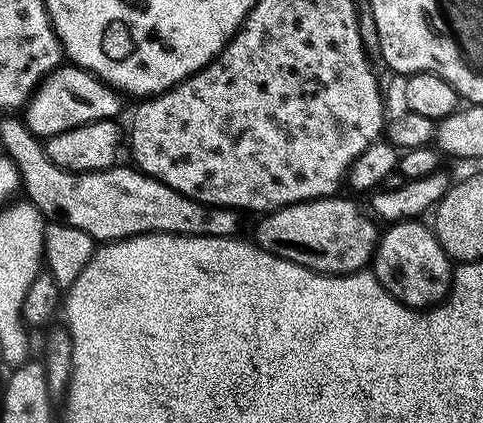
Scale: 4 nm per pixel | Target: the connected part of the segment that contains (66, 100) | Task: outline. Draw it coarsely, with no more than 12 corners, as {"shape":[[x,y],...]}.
{"shape":[[64,62],[21,112],[34,136],[115,120],[124,97]]}

